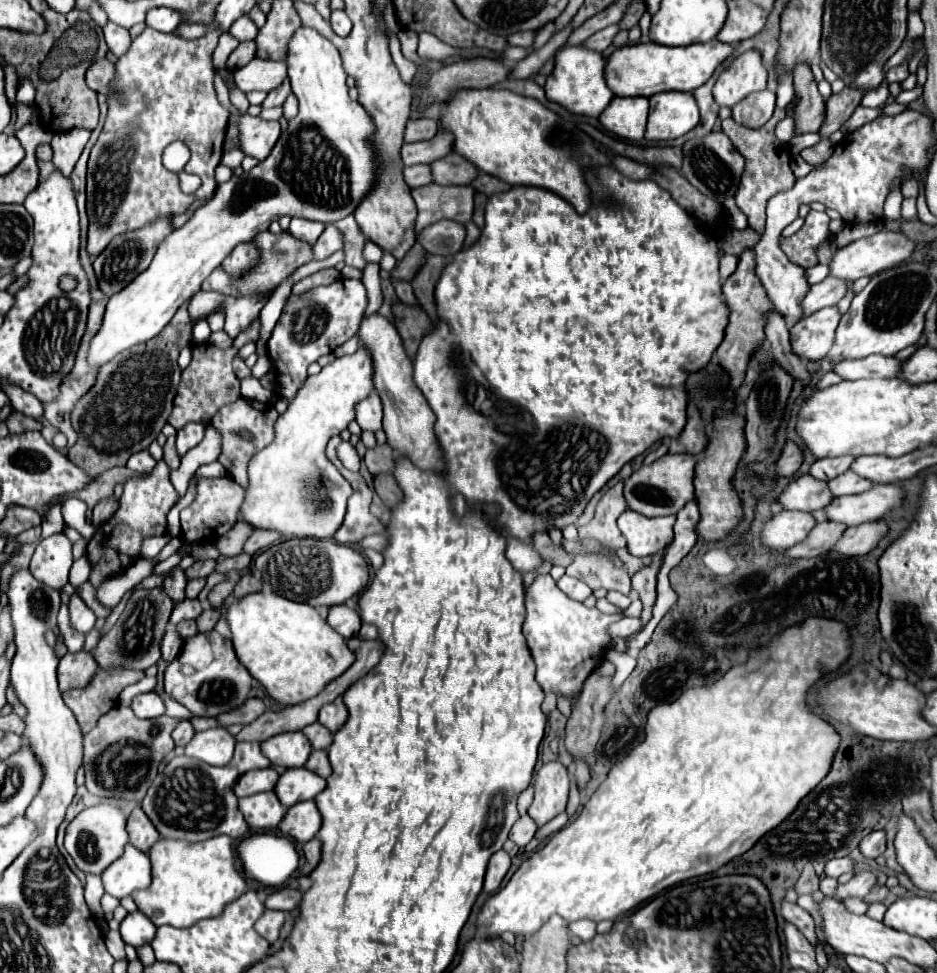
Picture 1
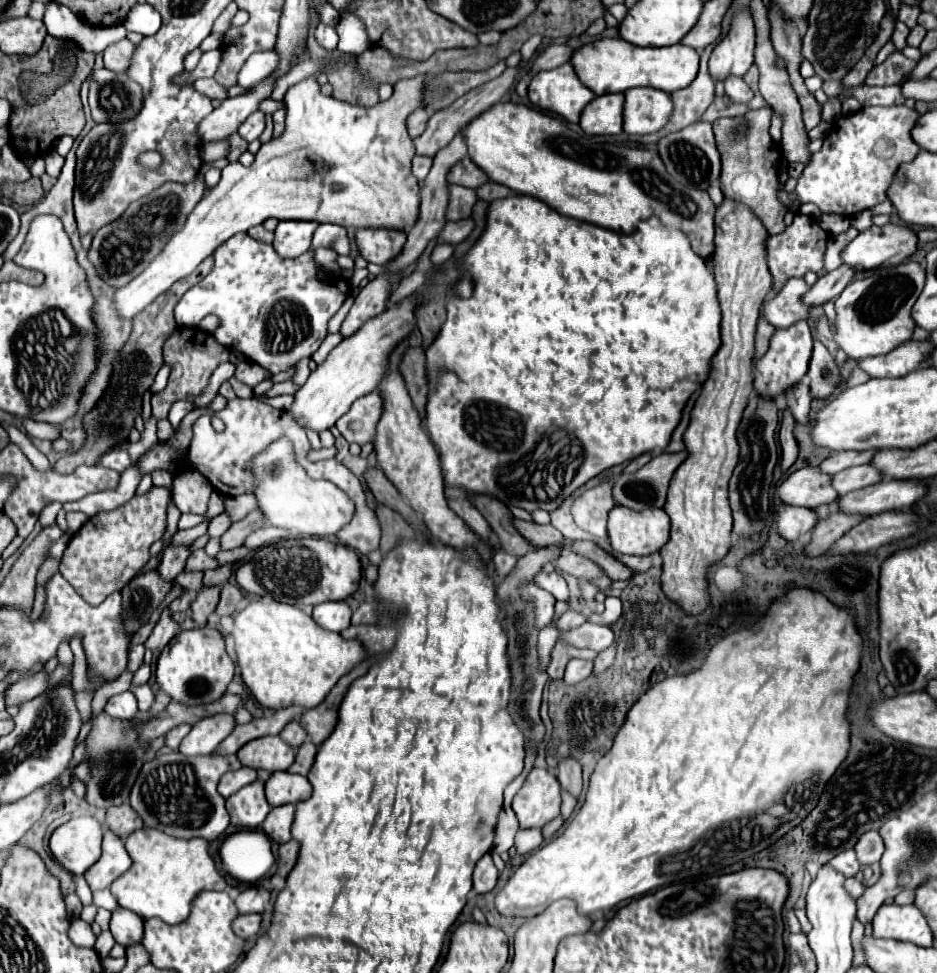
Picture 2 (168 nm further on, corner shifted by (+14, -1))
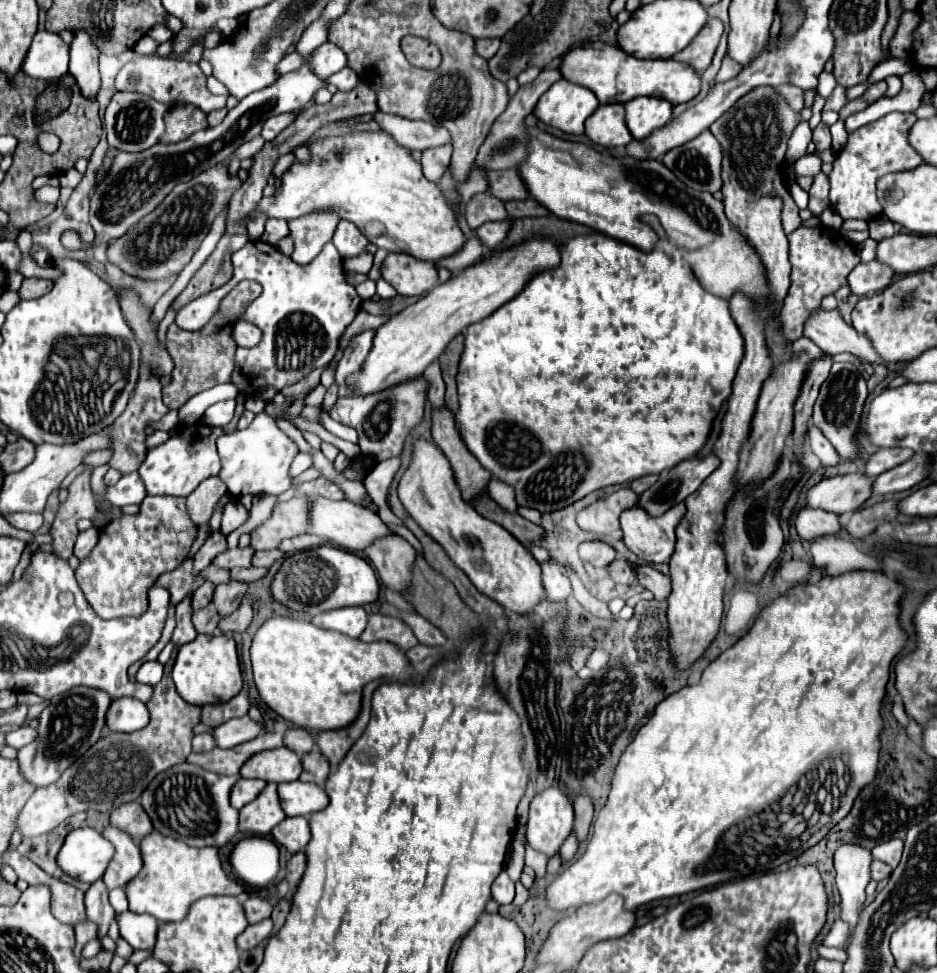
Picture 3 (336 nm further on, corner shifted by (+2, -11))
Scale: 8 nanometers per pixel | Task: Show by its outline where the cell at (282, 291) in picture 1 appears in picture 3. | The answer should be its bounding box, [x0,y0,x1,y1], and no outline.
[289,211,341,265]

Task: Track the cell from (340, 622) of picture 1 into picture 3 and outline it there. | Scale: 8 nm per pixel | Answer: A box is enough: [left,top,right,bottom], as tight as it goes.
[311,607,367,639]

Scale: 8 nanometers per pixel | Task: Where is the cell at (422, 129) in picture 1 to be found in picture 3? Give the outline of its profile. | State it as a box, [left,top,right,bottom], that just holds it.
[373,111,451,151]

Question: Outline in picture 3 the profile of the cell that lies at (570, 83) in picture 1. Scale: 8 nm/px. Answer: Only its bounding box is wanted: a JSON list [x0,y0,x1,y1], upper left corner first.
[535,79,599,135]

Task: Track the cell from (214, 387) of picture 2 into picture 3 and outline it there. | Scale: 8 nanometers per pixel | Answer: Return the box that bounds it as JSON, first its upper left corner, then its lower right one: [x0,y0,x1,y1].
[203,401,235,427]

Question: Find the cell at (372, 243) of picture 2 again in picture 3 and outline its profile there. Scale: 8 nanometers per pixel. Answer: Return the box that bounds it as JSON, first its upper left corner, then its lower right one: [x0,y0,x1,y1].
[381,253,437,297]

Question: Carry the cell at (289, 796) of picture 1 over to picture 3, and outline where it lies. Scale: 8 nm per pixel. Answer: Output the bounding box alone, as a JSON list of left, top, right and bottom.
[279,781,329,817]

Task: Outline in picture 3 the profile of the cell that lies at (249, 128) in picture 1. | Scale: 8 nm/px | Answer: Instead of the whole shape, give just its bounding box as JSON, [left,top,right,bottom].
[261,113,297,141]

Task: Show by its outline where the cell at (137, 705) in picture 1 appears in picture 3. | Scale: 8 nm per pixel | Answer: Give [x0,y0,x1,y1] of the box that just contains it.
[107,697,149,733]

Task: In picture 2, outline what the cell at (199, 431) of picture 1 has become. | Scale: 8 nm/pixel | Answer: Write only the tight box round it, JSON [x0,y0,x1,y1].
[169,401,191,431]

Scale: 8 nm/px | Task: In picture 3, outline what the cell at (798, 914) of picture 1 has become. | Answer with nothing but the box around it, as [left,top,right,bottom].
[823,919,849,949]

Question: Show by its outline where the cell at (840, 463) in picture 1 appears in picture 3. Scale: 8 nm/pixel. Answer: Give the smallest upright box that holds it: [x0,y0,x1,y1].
[865,447,913,477]

